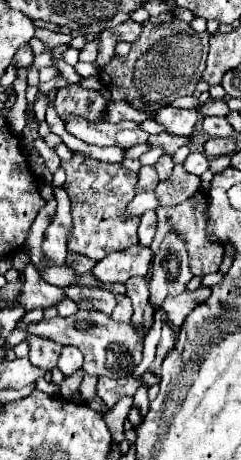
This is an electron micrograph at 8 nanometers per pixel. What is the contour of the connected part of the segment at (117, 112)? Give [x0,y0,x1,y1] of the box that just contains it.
[107,101,157,123]

